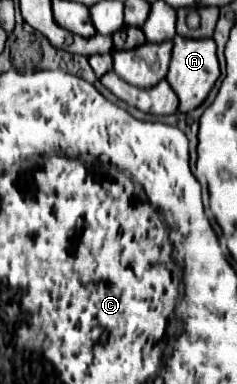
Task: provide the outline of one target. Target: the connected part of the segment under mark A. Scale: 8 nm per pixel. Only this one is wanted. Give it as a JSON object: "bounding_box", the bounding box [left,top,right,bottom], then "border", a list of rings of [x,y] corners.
{"bounding_box":[167,35,219,113],"border":[[[175,35],[167,81],[179,97],[179,111],[189,113],[195,107],[199,107],[213,89],[217,79],[219,79],[219,61],[215,55],[214,39],[185,39]]]}

